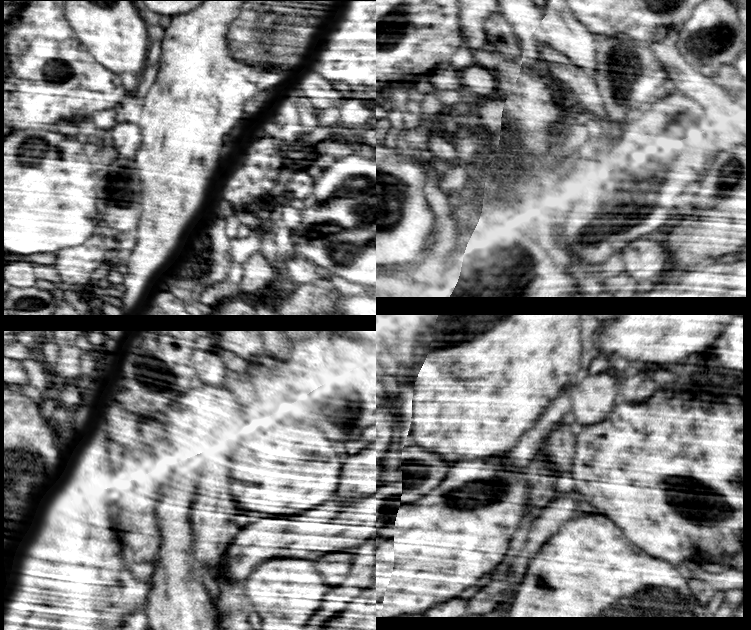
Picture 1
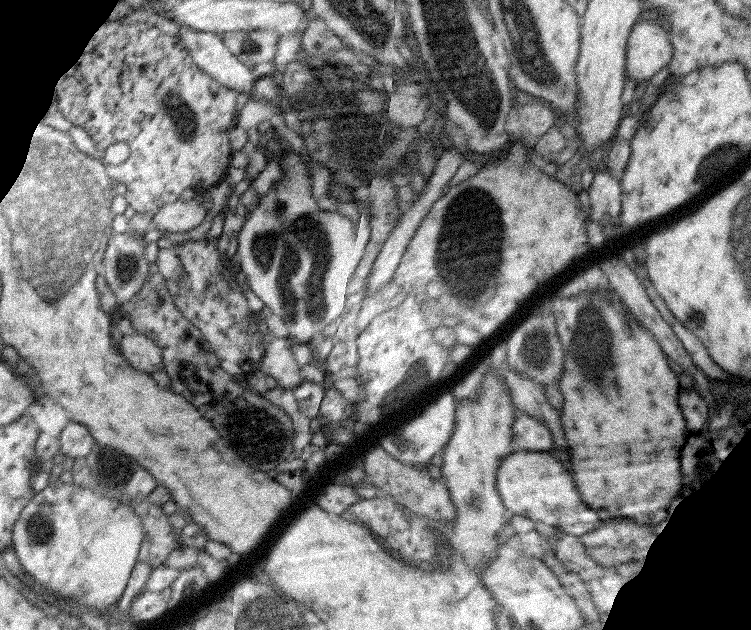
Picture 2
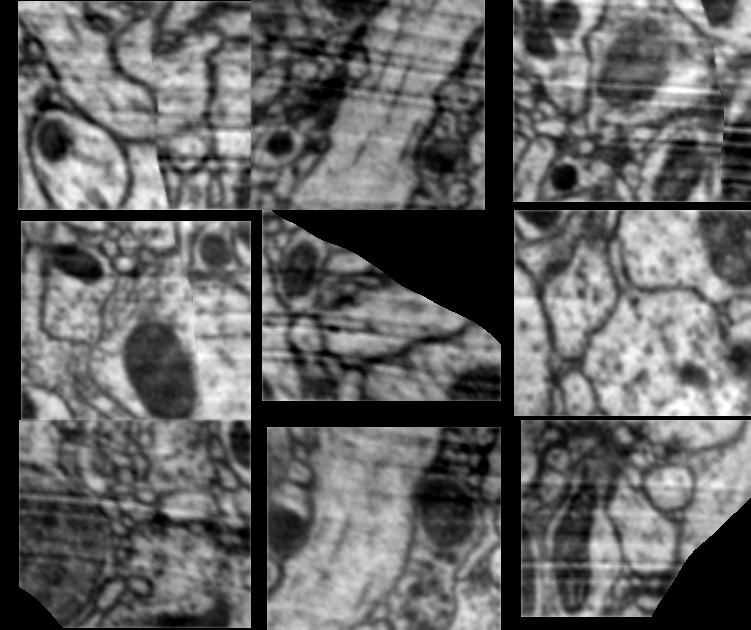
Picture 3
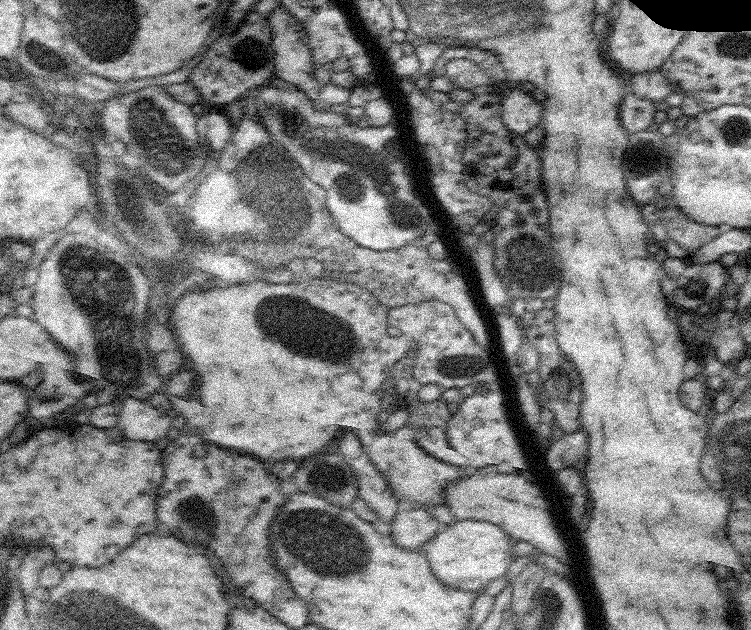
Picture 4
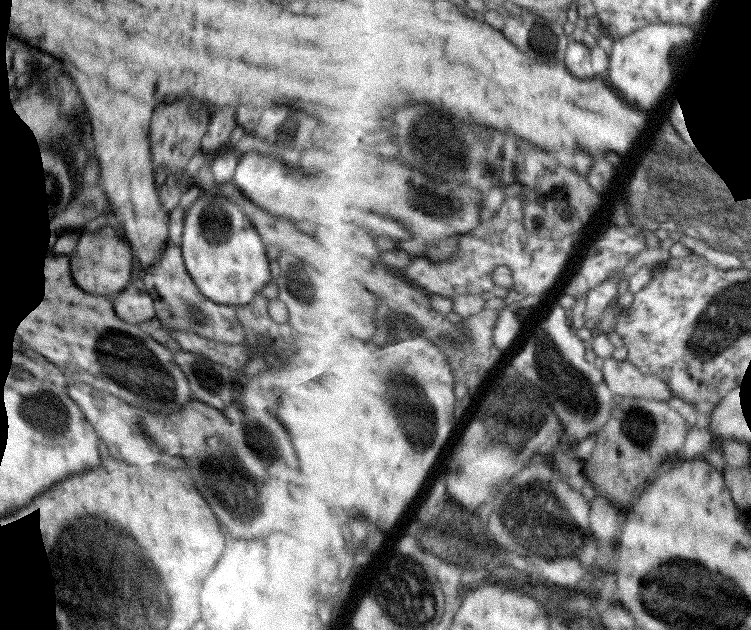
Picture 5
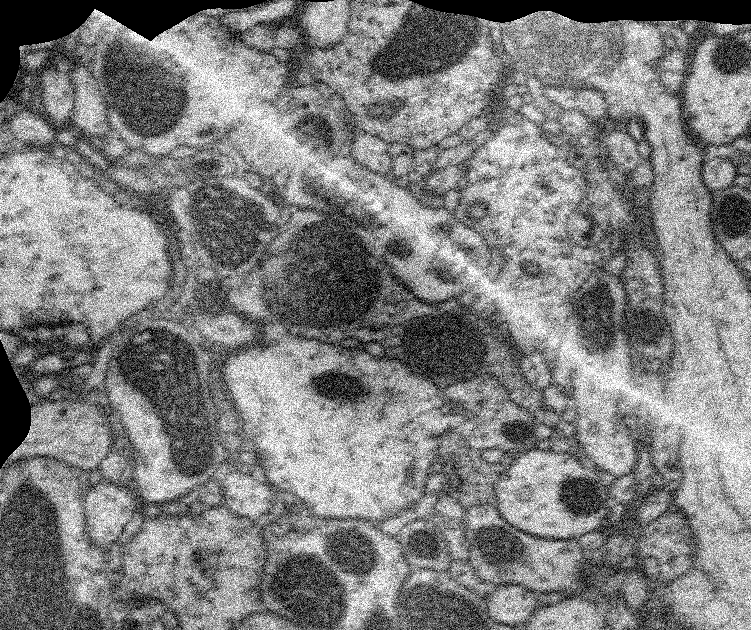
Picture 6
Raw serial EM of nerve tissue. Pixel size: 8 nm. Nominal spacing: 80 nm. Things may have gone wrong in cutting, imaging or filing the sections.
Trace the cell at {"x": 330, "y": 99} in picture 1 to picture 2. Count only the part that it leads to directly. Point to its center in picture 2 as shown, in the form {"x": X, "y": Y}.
{"x": 178, "y": 215}

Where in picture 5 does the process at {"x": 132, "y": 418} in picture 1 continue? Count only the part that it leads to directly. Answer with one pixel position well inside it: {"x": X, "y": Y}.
{"x": 218, "y": 129}

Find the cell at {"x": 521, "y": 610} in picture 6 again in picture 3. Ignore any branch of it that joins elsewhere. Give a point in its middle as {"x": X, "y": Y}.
{"x": 188, "y": 150}

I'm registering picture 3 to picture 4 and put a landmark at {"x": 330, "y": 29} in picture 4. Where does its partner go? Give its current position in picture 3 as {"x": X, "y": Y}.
{"x": 238, "y": 613}

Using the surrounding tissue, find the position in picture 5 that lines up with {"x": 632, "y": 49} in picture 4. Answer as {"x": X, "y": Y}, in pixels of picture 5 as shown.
{"x": 636, "y": 77}

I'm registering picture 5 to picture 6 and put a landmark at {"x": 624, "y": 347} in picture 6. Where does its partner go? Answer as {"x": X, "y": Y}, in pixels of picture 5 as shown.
{"x": 406, "y": 161}

